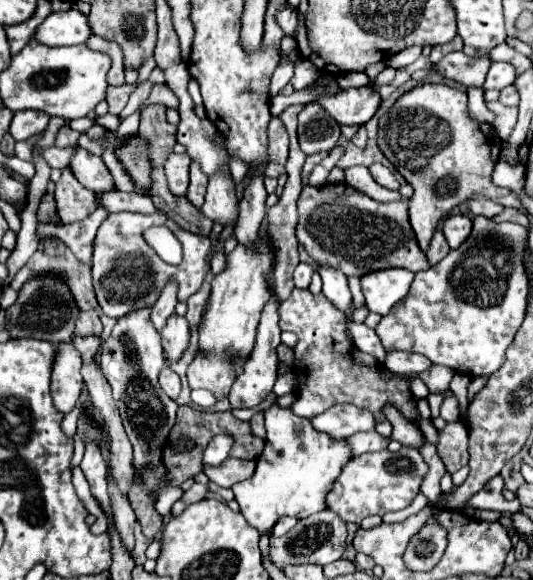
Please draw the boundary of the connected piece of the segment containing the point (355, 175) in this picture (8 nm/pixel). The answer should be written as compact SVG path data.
M356 165L356 167L346 169L346 183L350 187L354 187L356 191L364 191L368 197L372 197L376 201L396 201L396 199L400 199L400 193L398 191L390 191L390 189L380 187L372 179L368 167L362 167L362 165Z

